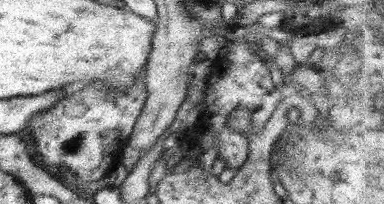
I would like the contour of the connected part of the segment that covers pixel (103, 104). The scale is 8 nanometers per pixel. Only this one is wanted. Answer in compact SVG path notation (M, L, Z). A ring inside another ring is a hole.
M135 77L134 85L129 85L126 90L110 90L100 83L92 83L86 85L84 89L80 89L74 95L66 95L64 99L60 99L52 109L46 112L34 114L27 123L28 131L32 133L32 139L36 143L37 157L41 166L66 166L67 170L72 171L76 176L77 186L80 182L90 183L91 181L100 181L108 177L108 161L112 157L112 143L120 143L127 145L129 135L132 133L134 124L138 119L139 113L142 112L146 99L148 97L148 89L143 79Z

